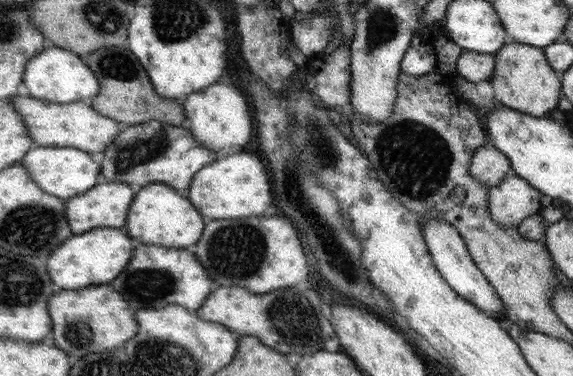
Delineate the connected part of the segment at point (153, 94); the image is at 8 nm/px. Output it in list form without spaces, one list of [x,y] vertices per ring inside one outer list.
[[[126,45],[122,47],[102,47],[86,56],[88,68],[99,77],[99,94],[92,99],[91,107],[102,116],[111,117],[123,126],[138,125],[158,121],[172,126],[189,125],[186,110],[181,99],[163,98],[155,91],[146,70]]]

